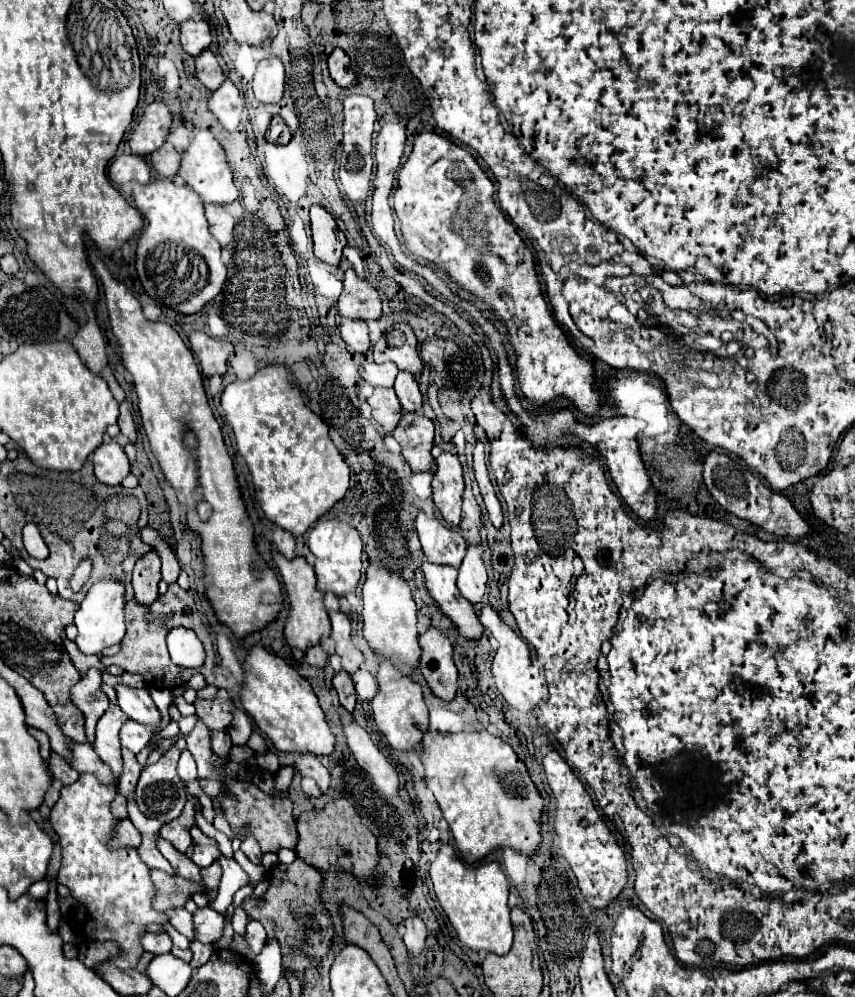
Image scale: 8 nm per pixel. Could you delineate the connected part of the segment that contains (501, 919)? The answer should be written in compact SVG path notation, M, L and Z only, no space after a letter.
M443 845L429 869L433 889L441 909L453 925L457 937L473 951L489 951L507 955L513 943L513 927L509 919L509 881L499 863L485 863L471 867L459 861L451 845Z

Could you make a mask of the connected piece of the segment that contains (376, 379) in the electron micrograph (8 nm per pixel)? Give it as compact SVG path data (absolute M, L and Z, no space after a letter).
M365 363L361 367L361 377L371 383L373 387L393 387L395 383L395 377L397 377L399 369L395 363Z

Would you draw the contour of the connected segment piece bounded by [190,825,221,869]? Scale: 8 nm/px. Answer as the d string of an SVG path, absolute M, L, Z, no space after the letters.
M195 825L190 829L190 834L193 835L193 843L195 843L191 861L201 869L209 867L213 861L217 861L217 857L221 855L217 843L213 839L209 839L207 835L203 835Z

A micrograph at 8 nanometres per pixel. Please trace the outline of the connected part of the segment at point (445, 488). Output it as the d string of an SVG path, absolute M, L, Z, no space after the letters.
M443 451L437 457L437 471L433 473L433 501L449 525L461 521L463 495L463 467L457 455Z

